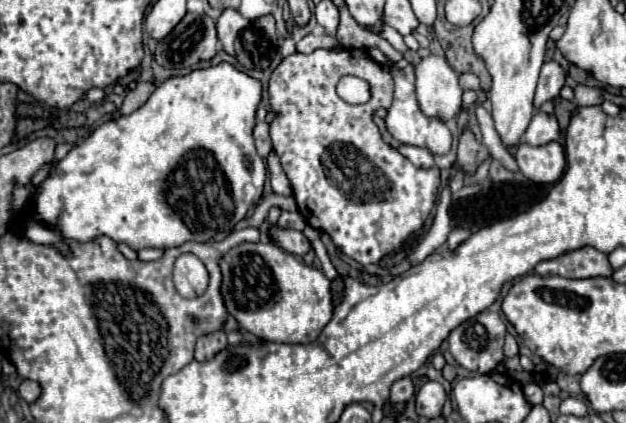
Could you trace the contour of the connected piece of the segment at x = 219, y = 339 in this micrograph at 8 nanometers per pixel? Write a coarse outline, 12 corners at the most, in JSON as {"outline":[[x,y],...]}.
{"outline":[[224,332],[196,342],[196,362],[212,360],[228,346]]}

